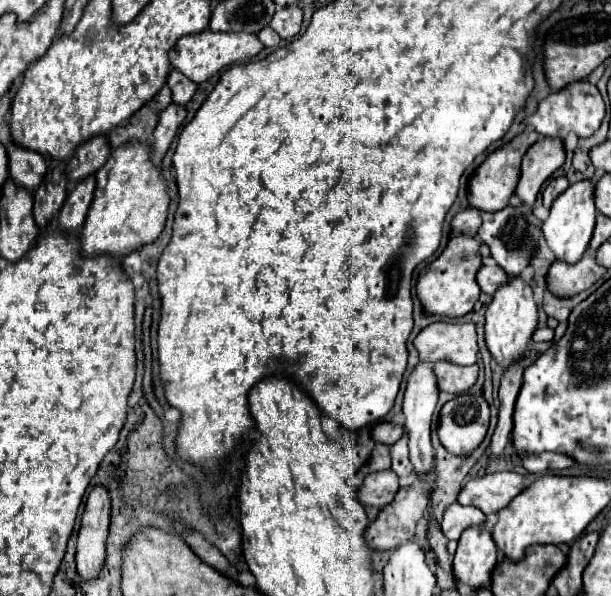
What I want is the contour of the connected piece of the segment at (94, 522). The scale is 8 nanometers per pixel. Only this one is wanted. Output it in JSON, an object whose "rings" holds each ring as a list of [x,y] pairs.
{"rings":[[[98,484],[92,488],[86,510],[82,514],[82,528],[78,534],[76,566],[82,580],[94,580],[106,560],[106,538],[110,524],[110,492]]]}

